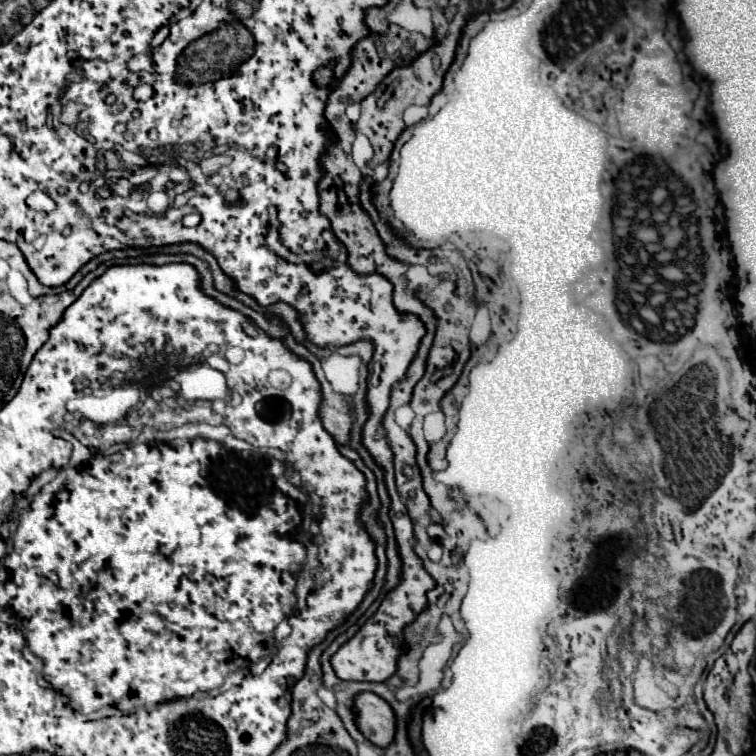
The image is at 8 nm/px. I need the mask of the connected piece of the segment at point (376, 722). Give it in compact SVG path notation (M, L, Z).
M358 693L354 697L352 711L356 715L356 727L374 745L386 747L394 741L394 713L392 707L374 693Z

